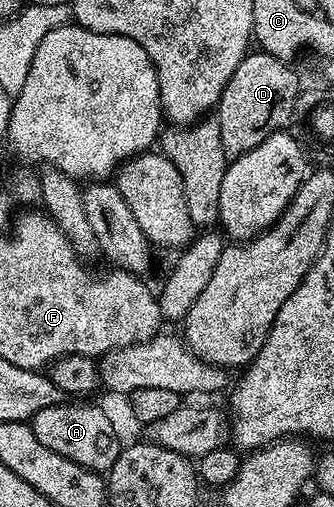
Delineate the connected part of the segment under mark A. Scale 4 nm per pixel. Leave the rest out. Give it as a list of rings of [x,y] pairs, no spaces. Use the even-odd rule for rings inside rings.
[[[63,400],[57,406],[40,408],[40,412],[36,412],[30,419],[30,427],[32,432],[36,432],[36,440],[52,448],[52,452],[60,452],[60,456],[89,470],[109,472],[112,464],[116,464],[124,442],[118,439],[118,430],[113,420],[100,407],[85,406],[82,402],[85,401]]]

